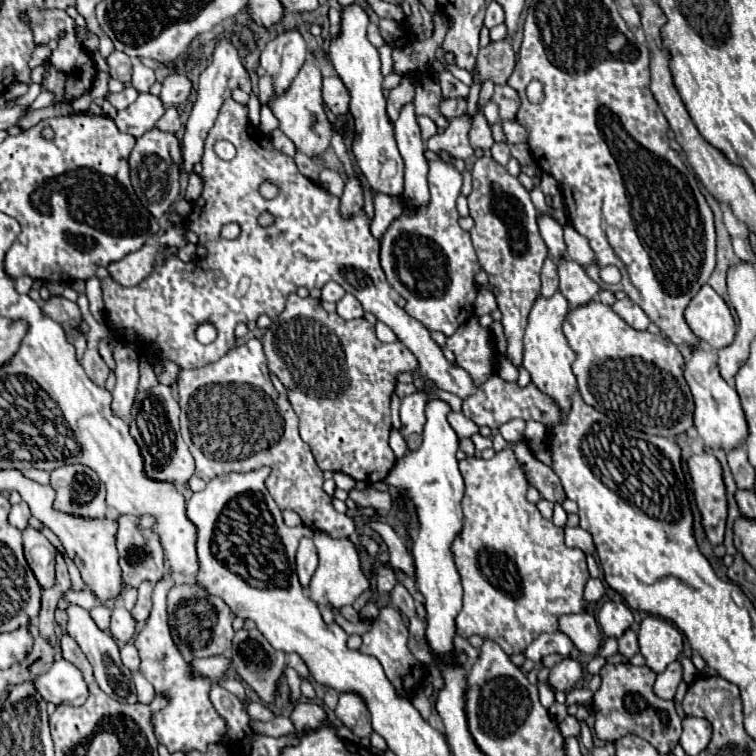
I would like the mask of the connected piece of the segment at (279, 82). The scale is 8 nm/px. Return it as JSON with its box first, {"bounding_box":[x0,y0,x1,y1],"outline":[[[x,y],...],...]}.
{"bounding_box":[260,31,306,95],"outline":[[[284,31],[282,35],[278,35],[276,39],[270,39],[266,43],[266,47],[260,53],[260,65],[266,69],[266,75],[272,77],[276,95],[282,95],[282,91],[286,91],[286,87],[290,87],[290,83],[302,69],[304,57],[306,57],[306,43],[298,31]]]}

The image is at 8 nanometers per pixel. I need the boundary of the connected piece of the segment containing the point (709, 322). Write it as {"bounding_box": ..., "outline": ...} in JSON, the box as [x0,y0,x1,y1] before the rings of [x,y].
{"bounding_box":[684,285,736,349],"outline":[[[704,285],[688,303],[684,313],[690,329],[712,349],[728,347],[736,335],[734,317],[724,299],[710,287]]]}

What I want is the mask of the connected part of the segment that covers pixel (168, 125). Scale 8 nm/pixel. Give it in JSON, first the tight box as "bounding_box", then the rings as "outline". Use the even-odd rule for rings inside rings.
{"bounding_box":[156,107,182,133],"outline":[[[168,107],[168,109],[166,109],[166,113],[164,113],[164,115],[158,119],[156,127],[158,127],[160,131],[176,133],[176,131],[182,127],[182,123],[180,123],[180,115],[178,115],[176,107]]]}

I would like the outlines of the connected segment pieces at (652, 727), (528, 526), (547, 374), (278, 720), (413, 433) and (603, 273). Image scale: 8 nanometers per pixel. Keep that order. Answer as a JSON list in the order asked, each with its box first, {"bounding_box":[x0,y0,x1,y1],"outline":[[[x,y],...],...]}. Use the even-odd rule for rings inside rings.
[{"bounding_box":[592,663,682,755],"outline":[[[630,663],[620,665],[604,665],[600,671],[602,685],[594,693],[592,707],[596,717],[596,737],[602,741],[618,741],[626,735],[638,735],[648,741],[658,753],[668,755],[680,741],[682,719],[674,709],[674,701],[664,701],[654,695],[652,685],[656,681],[656,673],[648,667],[634,667]]]},{"bounding_box":[452,445,590,655],"outline":[[[510,445],[498,451],[490,461],[482,457],[462,459],[462,477],[466,483],[466,493],[462,497],[464,525],[458,539],[452,543],[454,563],[464,587],[464,607],[456,617],[456,633],[464,639],[470,635],[492,639],[504,653],[512,655],[524,651],[540,633],[558,631],[560,615],[586,609],[586,601],[582,599],[584,585],[590,579],[586,557],[580,549],[566,547],[564,529],[544,519],[538,507],[526,499],[528,481]]]},{"bounding_box":[524,293,578,417],"outline":[[[556,293],[550,299],[538,297],[528,315],[528,325],[526,325],[526,333],[524,333],[524,369],[530,373],[532,383],[544,395],[554,399],[558,411],[562,411],[562,417],[568,415],[572,395],[578,391],[576,377],[572,373],[574,351],[562,333],[562,323],[564,323],[564,317],[568,311],[570,311],[570,305],[562,293]]]},{"bounding_box":[251,715,295,738],"outline":[[[277,715],[273,720],[265,723],[252,719],[251,729],[254,734],[275,738],[287,735],[295,730],[289,717],[284,715]]]},{"bounding_box":[400,391,426,451],"outline":[[[420,391],[416,395],[408,395],[402,399],[400,407],[400,419],[402,419],[402,437],[408,445],[408,451],[414,451],[414,447],[422,445],[422,425],[426,421],[424,405],[426,405],[426,391]]]},{"bounding_box":[600,266,621,284],"outline":[[[605,266],[600,269],[600,278],[607,284],[618,283],[621,280],[621,273],[616,266]]]}]

